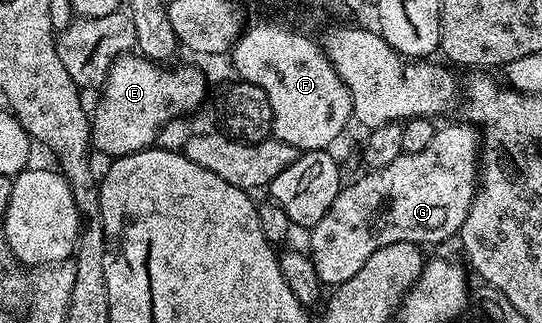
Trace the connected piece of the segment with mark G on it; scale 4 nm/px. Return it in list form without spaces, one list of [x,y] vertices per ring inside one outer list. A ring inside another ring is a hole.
[[[466,121],[458,122],[452,127],[440,126],[436,130],[433,141],[429,141],[429,145],[425,149],[421,149],[421,153],[401,154],[396,157],[395,161],[391,161],[384,167],[368,170],[366,172],[368,175],[361,176],[356,183],[351,183],[348,187],[346,184],[340,190],[339,195],[333,201],[333,205],[329,205],[329,213],[325,213],[325,217],[321,217],[321,221],[317,221],[317,225],[310,228],[309,231],[309,235],[311,235],[309,254],[313,261],[313,269],[317,269],[317,277],[321,277],[324,285],[338,285],[349,281],[349,277],[353,277],[353,273],[357,273],[357,269],[361,269],[361,265],[365,265],[365,261],[369,261],[369,257],[373,257],[373,253],[377,253],[377,249],[385,249],[385,245],[397,245],[398,243],[428,245],[427,243],[443,243],[446,239],[454,240],[458,236],[465,217],[469,217],[469,209],[479,182],[479,153],[481,150],[480,132]]]

